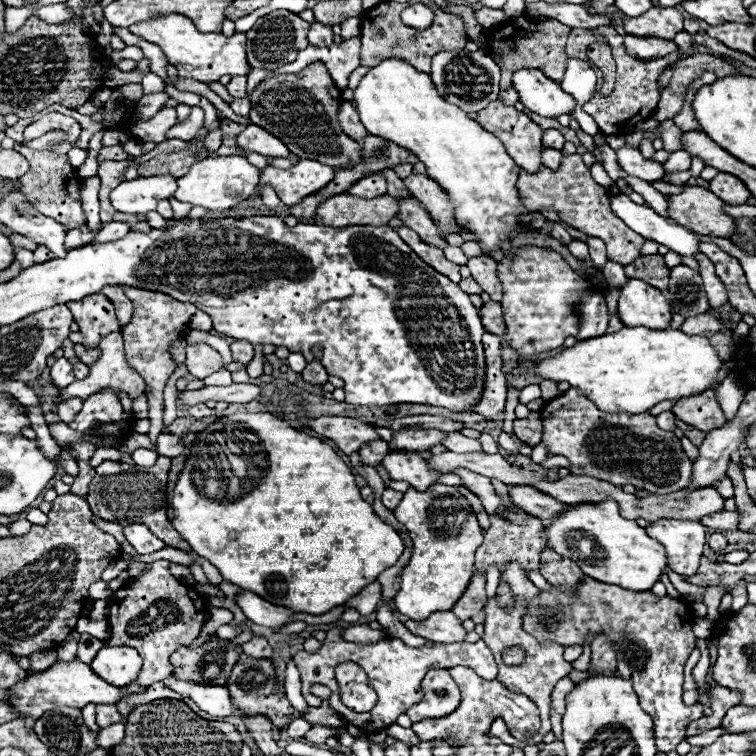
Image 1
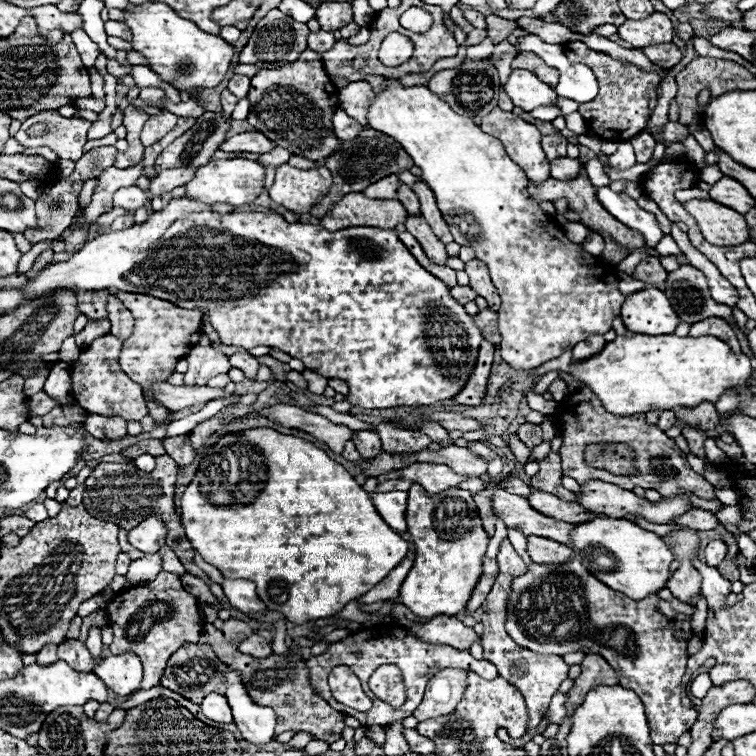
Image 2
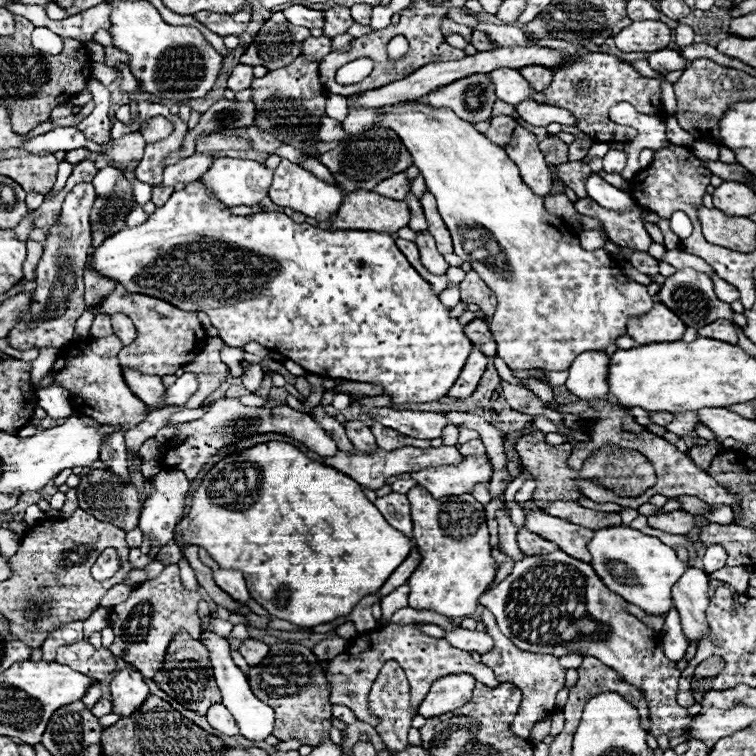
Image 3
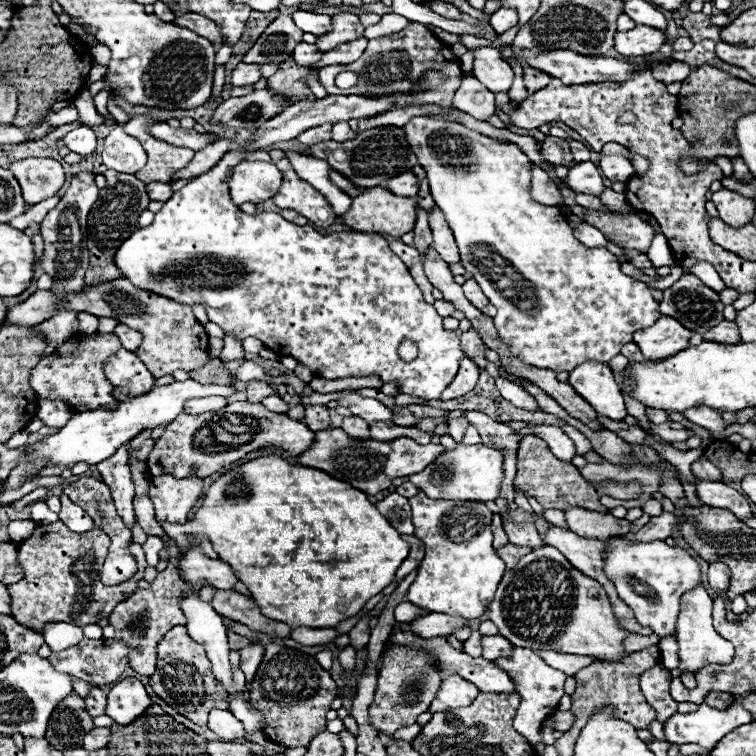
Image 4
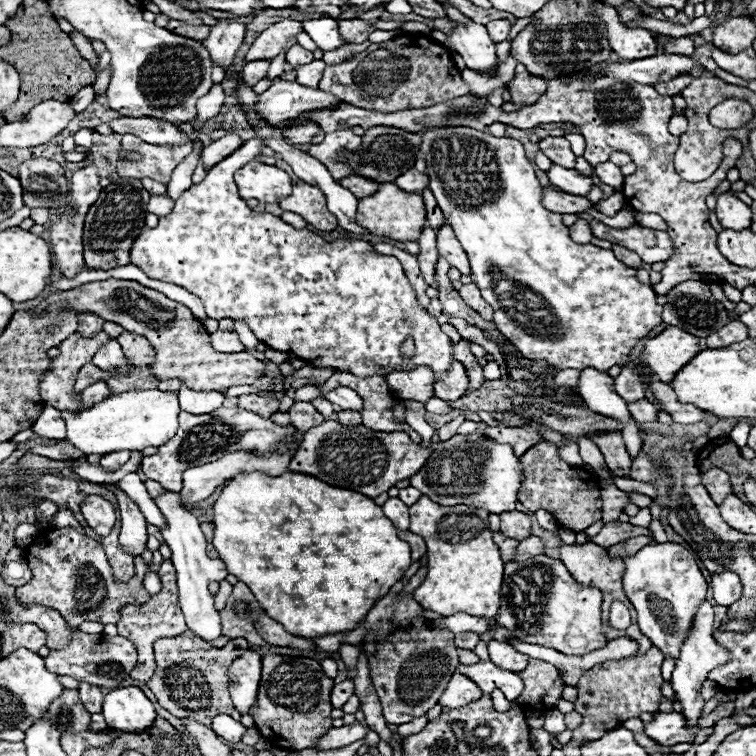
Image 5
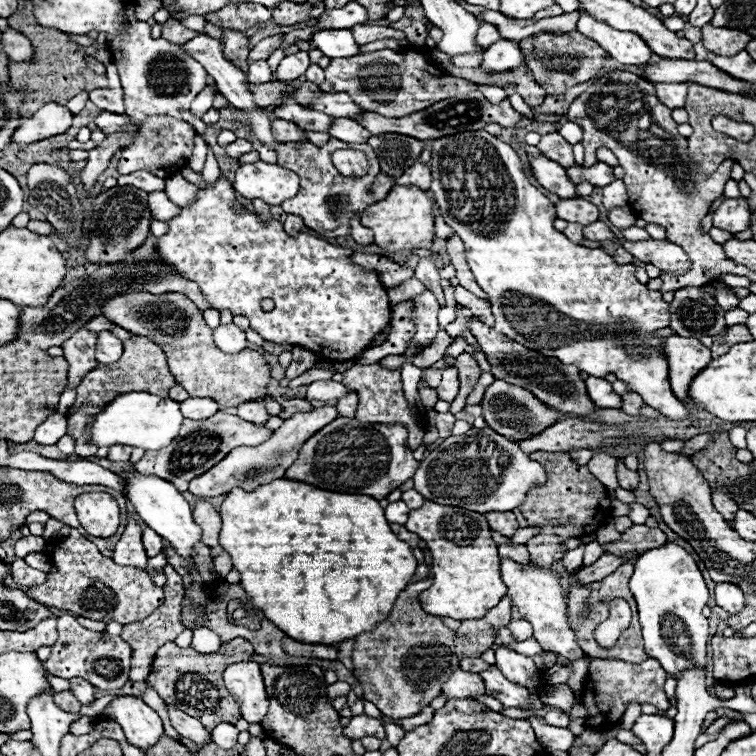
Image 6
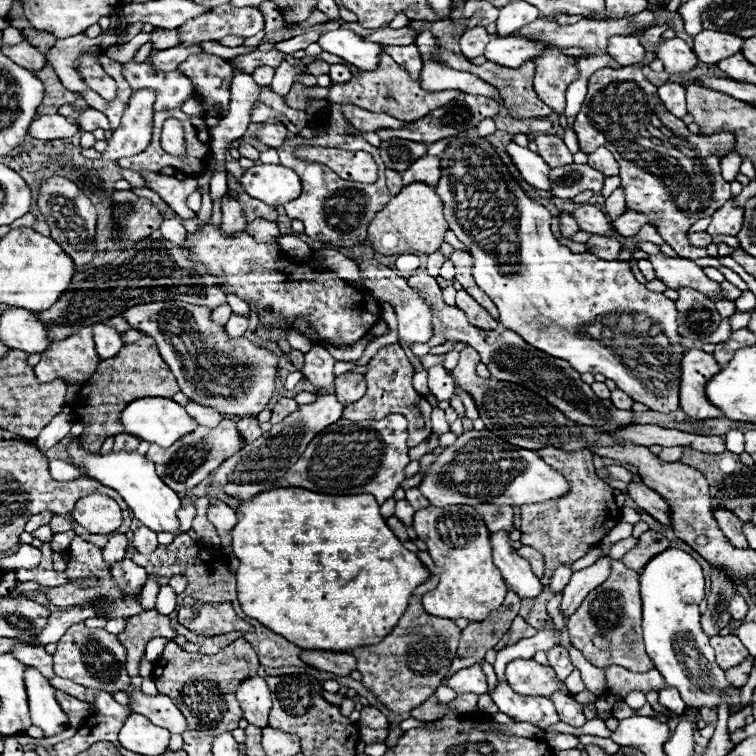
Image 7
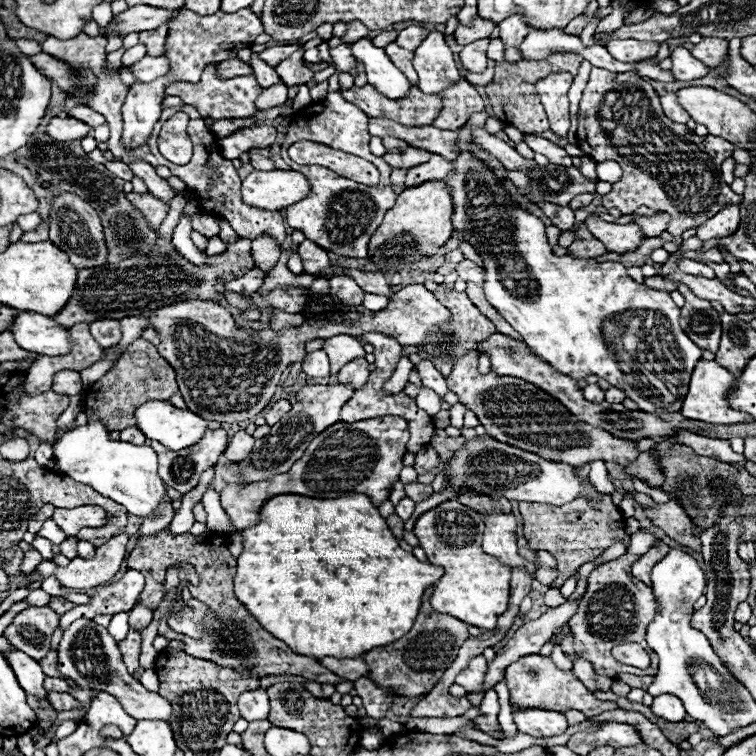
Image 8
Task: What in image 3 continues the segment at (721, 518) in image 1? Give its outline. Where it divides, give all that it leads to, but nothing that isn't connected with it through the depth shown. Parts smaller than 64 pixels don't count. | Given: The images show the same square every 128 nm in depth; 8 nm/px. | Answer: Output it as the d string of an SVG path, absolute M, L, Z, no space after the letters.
M676 510L676 512L668 512L668 514L648 516L648 526L668 532L668 534L688 534L696 526L696 520L692 514L688 514L684 510Z

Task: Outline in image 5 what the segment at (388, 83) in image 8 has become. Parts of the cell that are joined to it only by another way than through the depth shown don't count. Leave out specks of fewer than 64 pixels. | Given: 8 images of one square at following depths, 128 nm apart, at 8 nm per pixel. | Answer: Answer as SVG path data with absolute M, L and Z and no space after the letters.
M318 18L318 20L306 20L302 22L304 32L310 34L310 38L316 42L316 46L324 52L336 50L344 44L344 38L338 30L338 22L334 18Z

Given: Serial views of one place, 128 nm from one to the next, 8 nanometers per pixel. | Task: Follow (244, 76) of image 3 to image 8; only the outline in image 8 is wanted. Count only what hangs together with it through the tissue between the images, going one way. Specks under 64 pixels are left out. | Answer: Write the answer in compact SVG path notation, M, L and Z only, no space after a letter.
M252 52L250 64L254 68L254 76L256 76L256 80L258 80L258 84L262 88L270 88L270 86L274 86L274 84L280 82L276 70L272 66L268 66L266 62L260 62L257 53Z

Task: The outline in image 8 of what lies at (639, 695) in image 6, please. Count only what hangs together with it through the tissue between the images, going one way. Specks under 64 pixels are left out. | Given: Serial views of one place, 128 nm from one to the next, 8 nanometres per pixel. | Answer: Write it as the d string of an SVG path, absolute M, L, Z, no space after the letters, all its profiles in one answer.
M622 674L622 676L616 676L616 680L622 680L626 682L630 688L642 688L642 690L648 690L648 686L652 684L652 676L632 676L632 674Z

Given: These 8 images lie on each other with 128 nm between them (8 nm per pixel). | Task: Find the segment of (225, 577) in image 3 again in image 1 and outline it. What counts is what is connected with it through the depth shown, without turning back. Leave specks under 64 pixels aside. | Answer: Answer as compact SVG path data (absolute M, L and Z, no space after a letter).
M240 590L236 594L236 602L248 620L252 620L254 624L260 624L260 626L268 626L268 628L284 626L292 614L292 610L288 610L284 606L274 606L250 590Z

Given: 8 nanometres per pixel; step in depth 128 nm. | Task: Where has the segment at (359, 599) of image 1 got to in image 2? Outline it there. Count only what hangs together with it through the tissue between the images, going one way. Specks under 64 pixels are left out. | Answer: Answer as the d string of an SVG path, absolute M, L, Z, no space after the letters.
M410 552L410 556L406 560L402 560L380 584L376 584L370 592L366 592L360 602L362 604L372 604L372 602L380 602L380 600L388 600L388 598L396 598L400 594L400 586L404 582L404 578L408 576L410 568L414 564L414 556Z

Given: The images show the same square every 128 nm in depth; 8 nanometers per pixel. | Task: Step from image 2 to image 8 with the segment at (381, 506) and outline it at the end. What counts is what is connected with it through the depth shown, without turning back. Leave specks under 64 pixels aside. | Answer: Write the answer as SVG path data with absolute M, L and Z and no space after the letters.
M402 498L402 500L398 502L398 506L396 506L396 514L398 514L402 520L408 520L408 518L412 516L412 512L414 512L414 506L416 506L416 502L412 502L410 498Z

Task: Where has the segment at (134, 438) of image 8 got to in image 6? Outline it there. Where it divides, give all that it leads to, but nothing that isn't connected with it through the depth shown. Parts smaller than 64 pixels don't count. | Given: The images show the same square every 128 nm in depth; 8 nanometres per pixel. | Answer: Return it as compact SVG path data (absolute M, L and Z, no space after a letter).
M110 446L108 460L112 462L128 462L132 454L132 446Z

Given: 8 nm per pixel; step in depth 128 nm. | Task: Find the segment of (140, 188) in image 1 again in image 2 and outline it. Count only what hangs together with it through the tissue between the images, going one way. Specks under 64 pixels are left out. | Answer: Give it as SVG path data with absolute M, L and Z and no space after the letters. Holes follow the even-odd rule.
M170 168L170 170L162 170L152 182L150 182L150 196L158 196L158 194L164 194L164 192L170 192L174 190L176 186L182 186L182 184L188 184L192 178L194 178L196 170L192 168ZM138 186L120 188L114 194L114 206L120 206L124 210L136 210L136 208L140 208L140 206L144 206L148 202L146 196L148 196L148 192L146 190L140 190Z

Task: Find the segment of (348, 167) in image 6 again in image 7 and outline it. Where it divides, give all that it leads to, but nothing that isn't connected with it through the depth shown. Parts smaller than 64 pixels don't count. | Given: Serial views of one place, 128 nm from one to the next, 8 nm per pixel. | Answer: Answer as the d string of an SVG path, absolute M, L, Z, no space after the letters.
M298 146L294 154L300 160L326 164L344 180L354 180L362 184L372 184L378 180L378 166L368 152L346 152L338 148Z

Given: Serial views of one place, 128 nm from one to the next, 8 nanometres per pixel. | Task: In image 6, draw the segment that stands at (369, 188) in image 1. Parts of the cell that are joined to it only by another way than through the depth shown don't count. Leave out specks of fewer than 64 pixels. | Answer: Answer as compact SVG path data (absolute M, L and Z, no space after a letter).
M418 160L416 164L412 164L412 166L398 178L398 184L400 184L400 186L414 184L414 186L418 186L418 188L428 190L430 184L432 184L432 172L430 172L430 166L428 166L428 164L422 164L422 162Z

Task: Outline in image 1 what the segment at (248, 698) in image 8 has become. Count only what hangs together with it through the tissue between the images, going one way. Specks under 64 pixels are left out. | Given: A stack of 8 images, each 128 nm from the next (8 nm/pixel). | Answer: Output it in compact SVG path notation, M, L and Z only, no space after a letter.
M254 636L250 642L242 644L242 652L252 658L270 658L272 656L272 648L266 642L266 638L262 636Z

